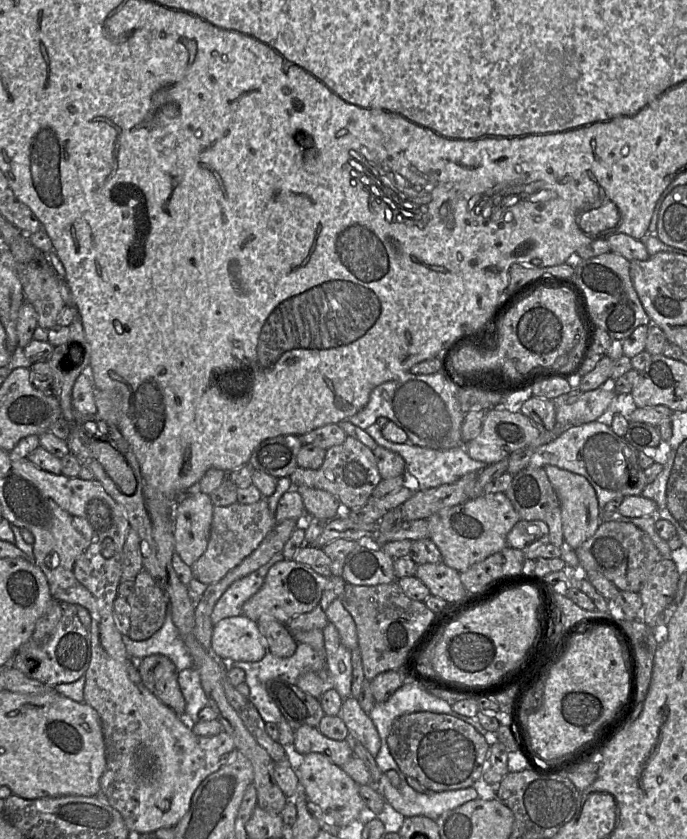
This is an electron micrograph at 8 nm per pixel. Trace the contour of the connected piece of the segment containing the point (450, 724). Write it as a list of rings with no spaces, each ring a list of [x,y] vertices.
[[[429,711],[397,717],[391,724],[387,744],[405,776],[415,778],[428,791],[472,787],[482,777],[490,745],[470,724],[449,714]]]

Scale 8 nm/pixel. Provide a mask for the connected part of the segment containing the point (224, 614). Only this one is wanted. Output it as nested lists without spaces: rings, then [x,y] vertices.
[[[278,552],[265,565],[232,583],[215,603],[212,623],[215,625],[224,618],[243,615],[243,604],[261,588],[270,567],[282,560],[282,552]]]

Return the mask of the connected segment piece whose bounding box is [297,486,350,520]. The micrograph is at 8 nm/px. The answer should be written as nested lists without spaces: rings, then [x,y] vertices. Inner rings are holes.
[[[306,486],[297,487],[300,493],[306,514],[310,517],[331,520],[337,515],[346,515],[350,508],[345,508],[331,493]]]

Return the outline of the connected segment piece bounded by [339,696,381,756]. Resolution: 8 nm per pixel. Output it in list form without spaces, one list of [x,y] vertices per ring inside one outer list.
[[[357,698],[344,699],[339,716],[346,724],[349,739],[361,743],[373,756],[379,752],[381,741],[370,715],[360,706]]]

